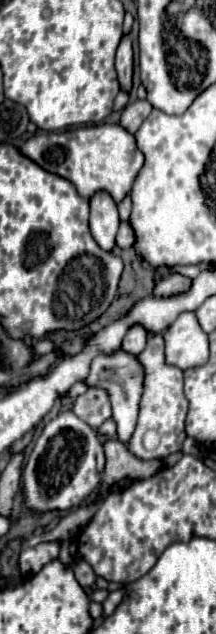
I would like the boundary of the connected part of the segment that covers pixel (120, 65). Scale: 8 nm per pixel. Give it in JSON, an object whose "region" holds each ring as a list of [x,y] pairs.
{"region":[[[128,36],[122,38],[118,52],[116,52],[116,74],[120,82],[120,90],[132,90],[132,72],[134,72],[134,58],[132,58],[132,42]]]}

